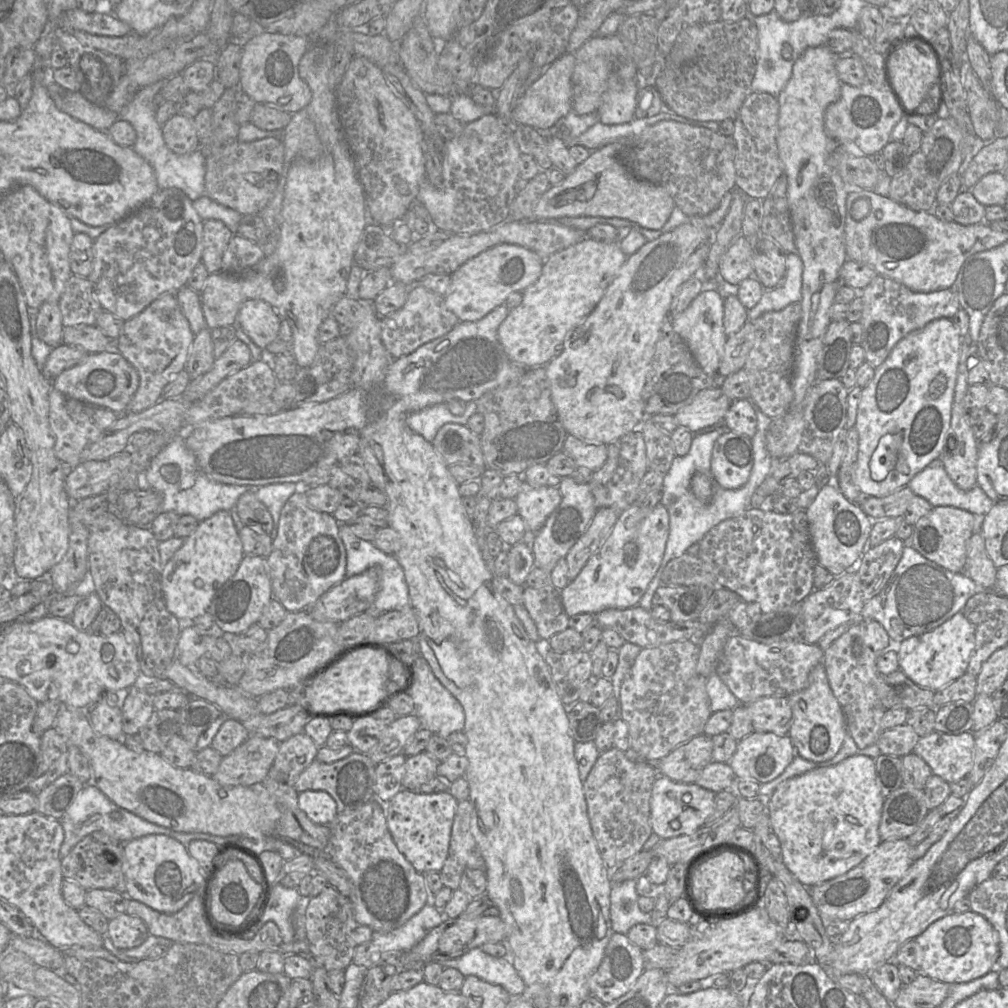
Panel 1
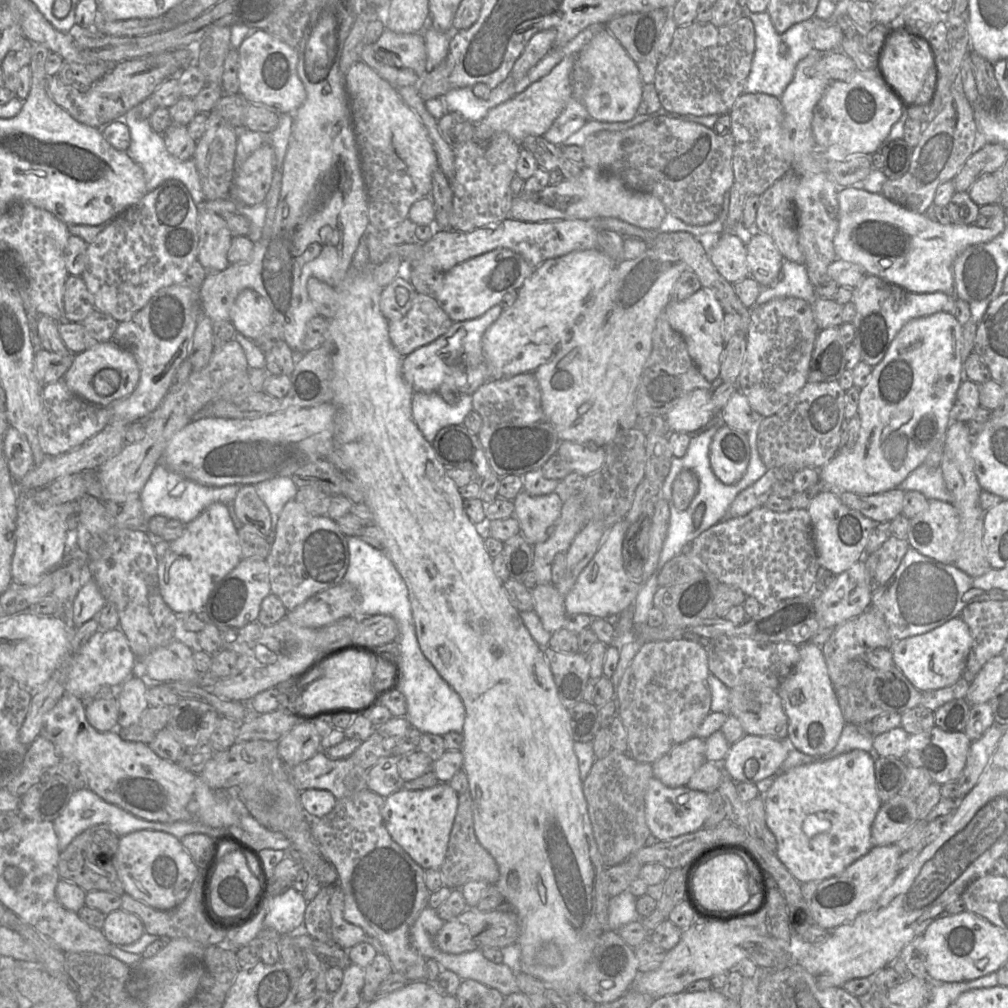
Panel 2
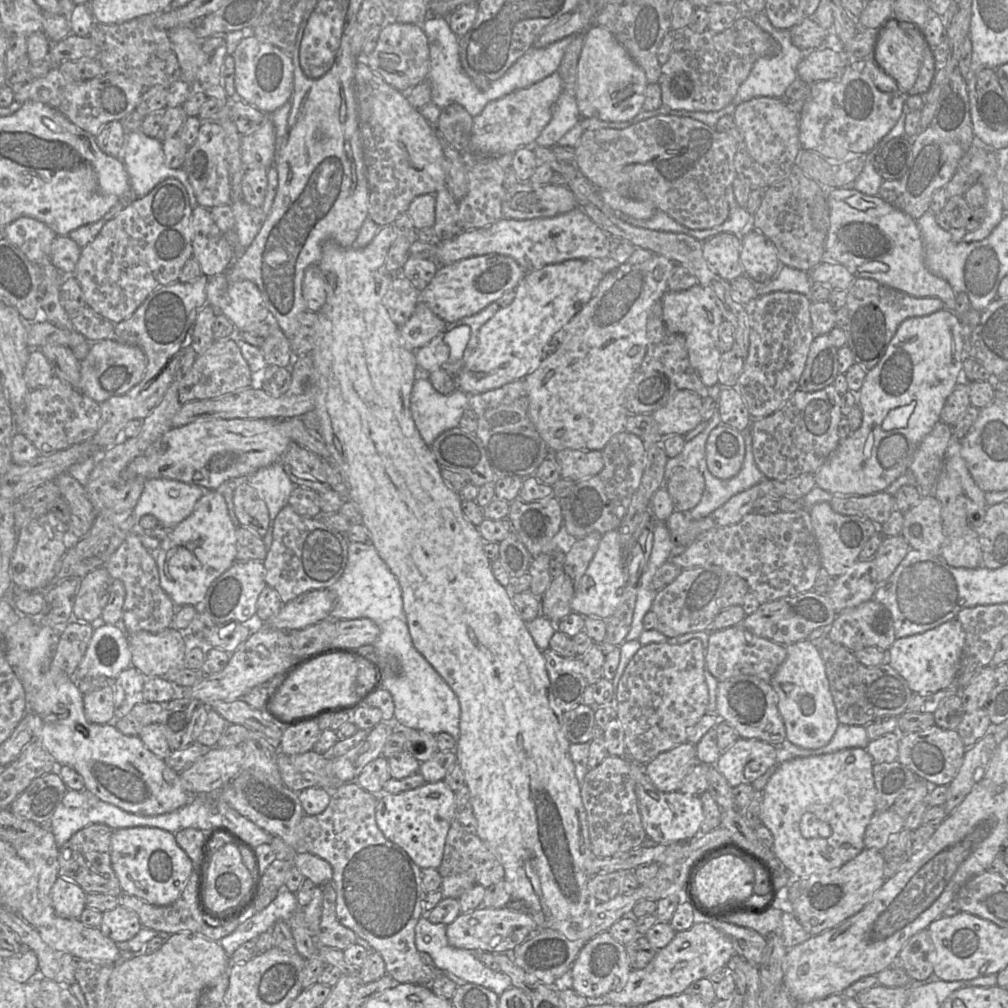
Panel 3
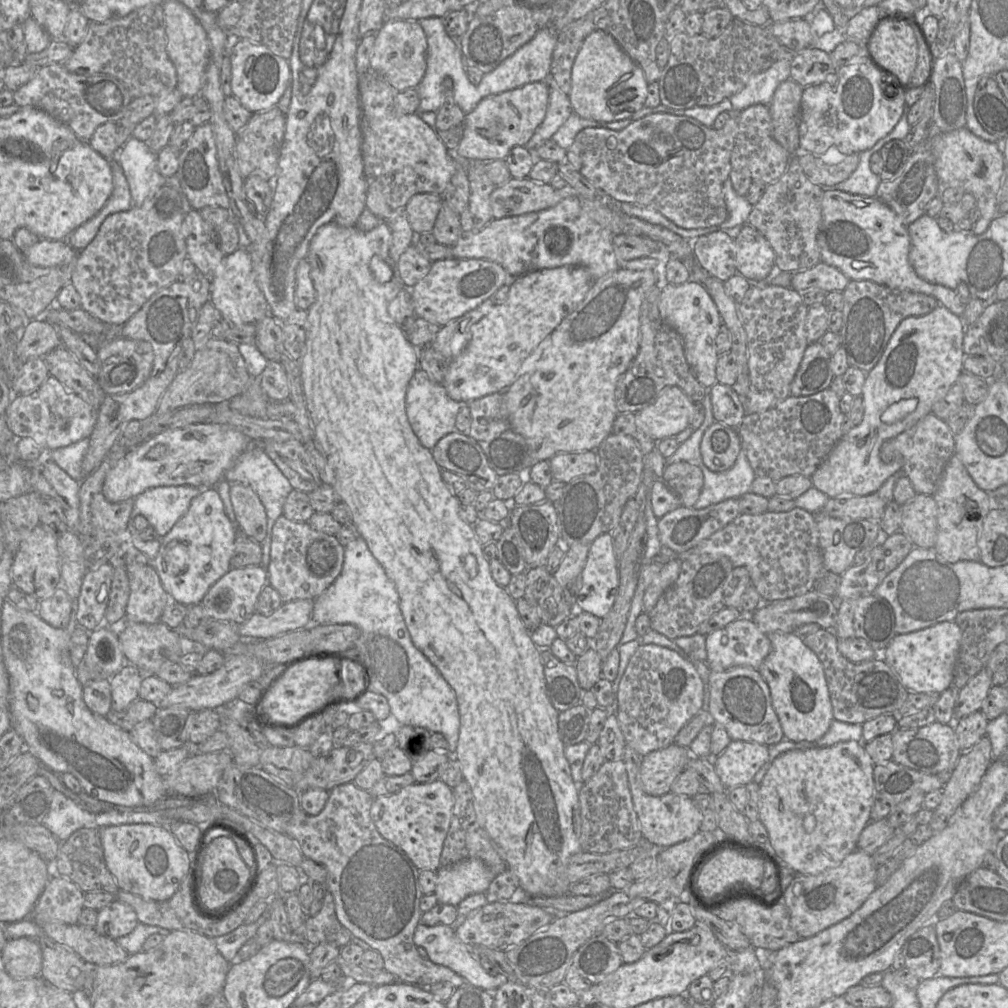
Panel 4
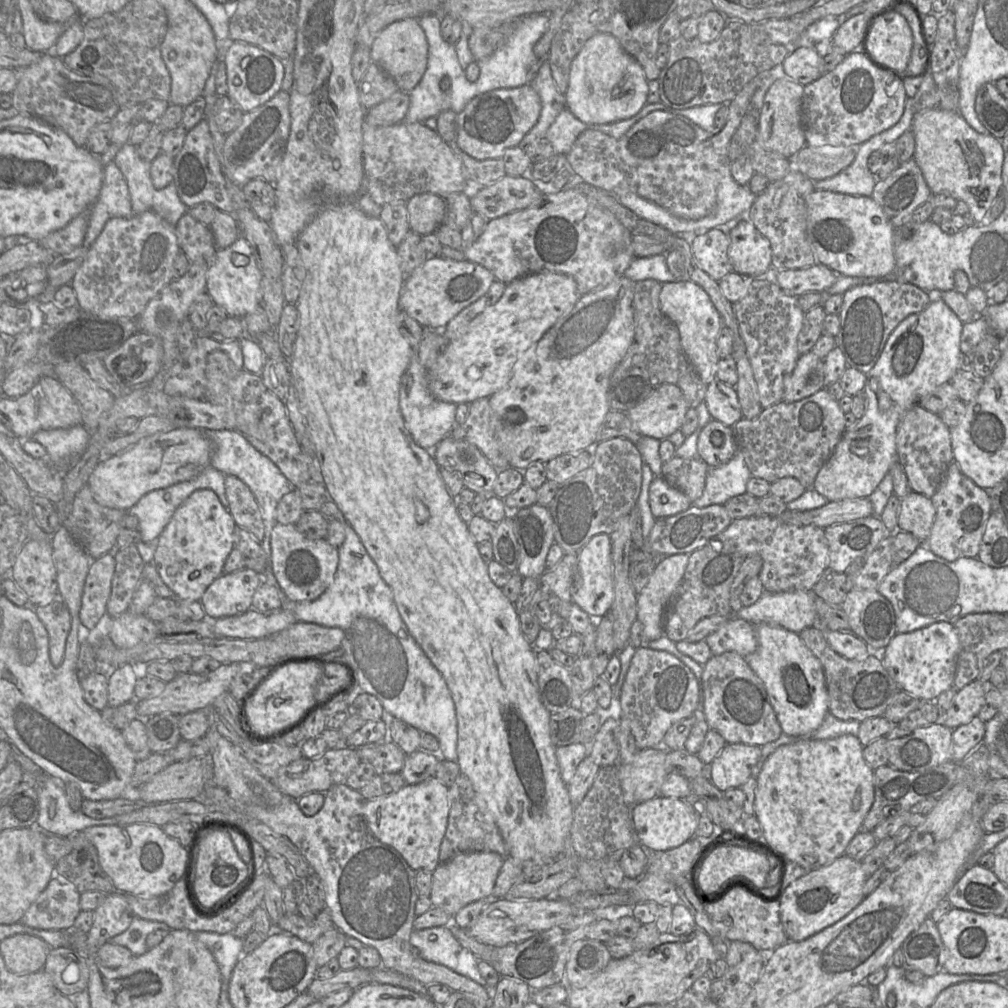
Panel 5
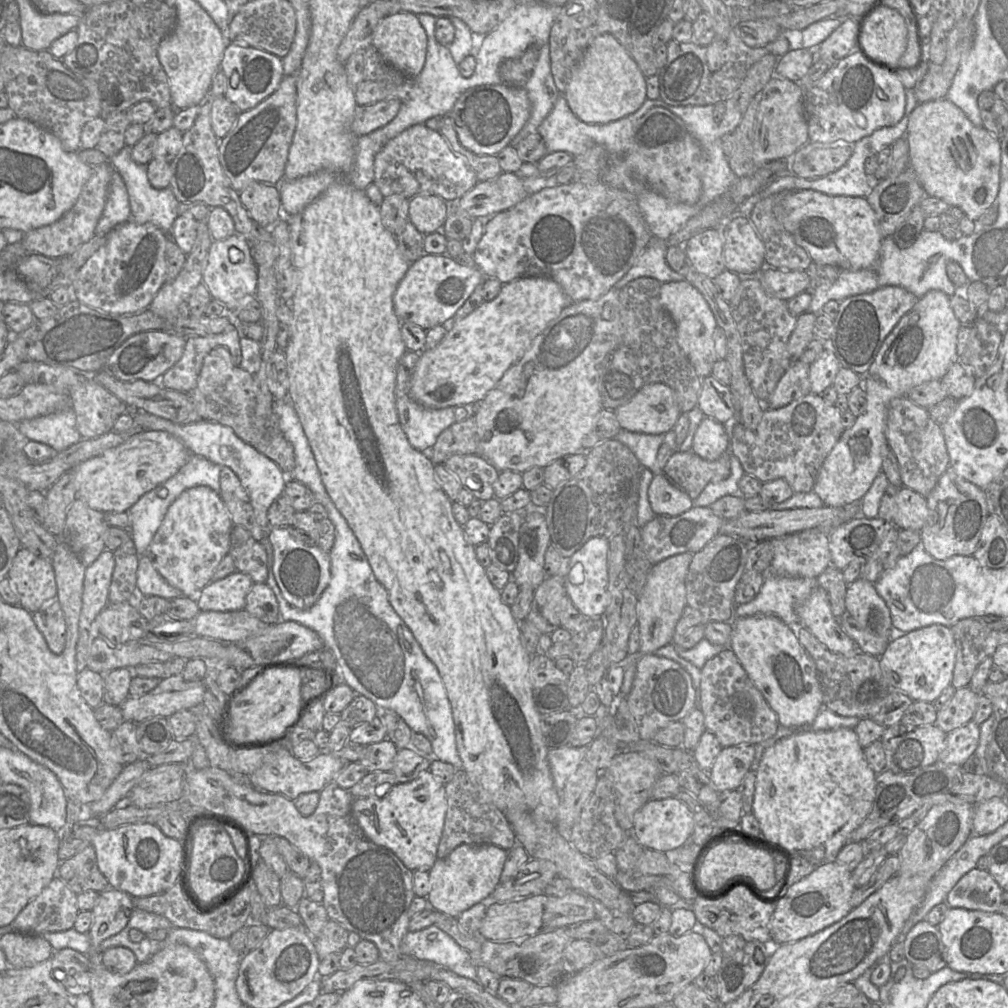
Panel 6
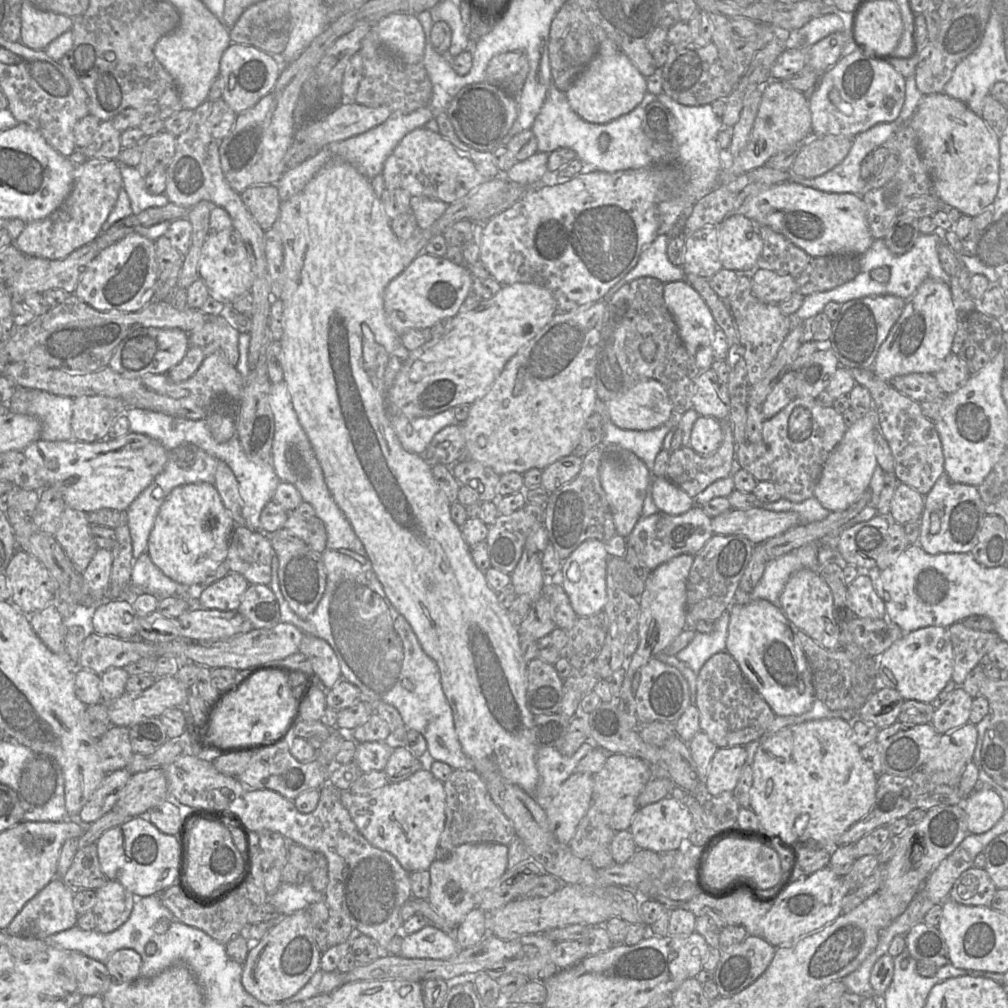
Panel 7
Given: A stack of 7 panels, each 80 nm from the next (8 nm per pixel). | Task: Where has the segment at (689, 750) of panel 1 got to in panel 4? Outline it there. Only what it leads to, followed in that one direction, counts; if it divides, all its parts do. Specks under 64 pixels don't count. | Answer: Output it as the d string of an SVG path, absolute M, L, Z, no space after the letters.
M672 743L642 757L640 780L644 792L659 796L671 791L672 783L686 768L689 756L689 748Z

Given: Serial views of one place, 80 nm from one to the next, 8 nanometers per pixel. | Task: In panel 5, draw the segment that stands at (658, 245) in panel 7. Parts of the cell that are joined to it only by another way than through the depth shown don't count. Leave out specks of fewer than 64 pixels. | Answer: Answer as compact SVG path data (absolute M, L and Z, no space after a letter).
M666 253L634 258L624 276L634 282L646 279L656 280L661 284L676 281L667 267Z

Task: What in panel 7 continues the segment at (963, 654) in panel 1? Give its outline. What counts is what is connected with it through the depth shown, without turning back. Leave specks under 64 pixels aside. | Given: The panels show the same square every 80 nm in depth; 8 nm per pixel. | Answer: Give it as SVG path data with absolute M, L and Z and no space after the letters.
M918 628L895 641L879 656L878 684L895 689L904 700L931 703L952 679L954 654L948 628Z

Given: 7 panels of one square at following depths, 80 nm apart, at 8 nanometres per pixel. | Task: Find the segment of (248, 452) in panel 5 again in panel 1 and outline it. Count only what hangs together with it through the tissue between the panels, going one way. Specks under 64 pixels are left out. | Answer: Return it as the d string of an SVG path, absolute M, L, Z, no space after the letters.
M291 482L263 485L255 490L256 497L266 506L272 516L273 528L269 534L272 540L278 534L278 524L282 508L295 492L297 492L297 485Z

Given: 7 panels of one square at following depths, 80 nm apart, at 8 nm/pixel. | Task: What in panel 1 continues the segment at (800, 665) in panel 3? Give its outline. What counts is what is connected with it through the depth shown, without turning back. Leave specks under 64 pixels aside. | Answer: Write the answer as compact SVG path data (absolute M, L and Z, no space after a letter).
M823 662L811 670L809 685L803 690L788 695L788 701L792 709L792 724L788 735L796 753L814 762L832 759L841 748L847 734L847 721L832 692Z

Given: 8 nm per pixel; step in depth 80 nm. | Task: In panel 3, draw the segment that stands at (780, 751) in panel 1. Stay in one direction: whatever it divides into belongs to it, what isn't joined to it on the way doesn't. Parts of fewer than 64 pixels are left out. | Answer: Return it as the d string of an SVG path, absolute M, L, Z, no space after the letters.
M739 737L714 764L728 783L735 787L752 784L774 765L776 757L775 745L756 738Z

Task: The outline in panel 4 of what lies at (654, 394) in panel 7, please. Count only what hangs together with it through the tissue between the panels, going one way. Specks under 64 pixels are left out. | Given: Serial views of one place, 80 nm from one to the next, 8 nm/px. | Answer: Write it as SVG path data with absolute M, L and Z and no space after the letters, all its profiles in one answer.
M677 386L665 387L660 393L657 400L644 408L639 412L632 412L636 414L636 424L640 427L646 434L656 441L661 441L664 438L675 437L677 434L685 430L690 426L691 418L693 415L695 403L690 400L690 398Z

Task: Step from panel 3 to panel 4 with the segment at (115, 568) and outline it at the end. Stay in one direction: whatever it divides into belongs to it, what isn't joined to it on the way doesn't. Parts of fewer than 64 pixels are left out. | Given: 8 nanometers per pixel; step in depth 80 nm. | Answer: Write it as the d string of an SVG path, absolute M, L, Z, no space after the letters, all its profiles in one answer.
M152 563L132 564L127 567L130 594L126 607L126 623L154 624L161 622L169 602L157 571Z

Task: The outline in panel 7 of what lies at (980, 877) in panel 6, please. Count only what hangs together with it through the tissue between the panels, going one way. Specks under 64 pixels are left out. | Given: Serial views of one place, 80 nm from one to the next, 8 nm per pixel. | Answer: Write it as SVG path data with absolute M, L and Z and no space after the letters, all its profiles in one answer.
M972 866L957 878L948 898L967 906L990 906L996 890L986 870Z

